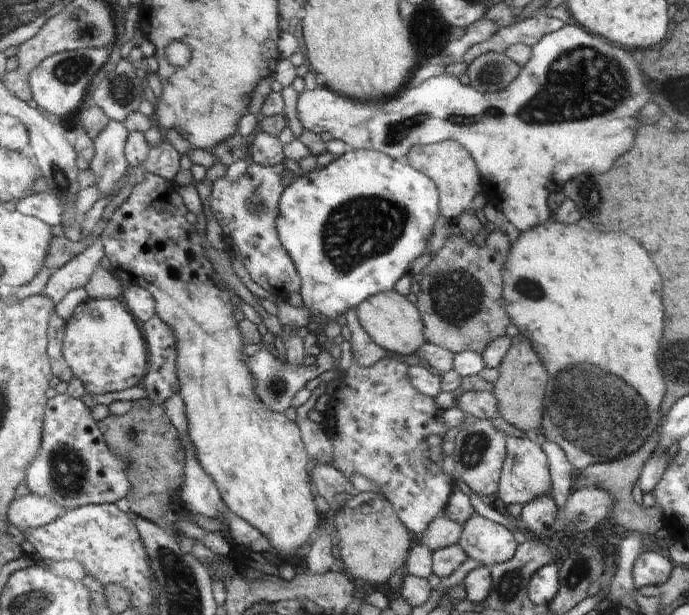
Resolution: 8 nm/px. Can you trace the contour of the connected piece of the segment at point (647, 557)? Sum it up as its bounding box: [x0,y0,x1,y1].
[632,549,672,588]

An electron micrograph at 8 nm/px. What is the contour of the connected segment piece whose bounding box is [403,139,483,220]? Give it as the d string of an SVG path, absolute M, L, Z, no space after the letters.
M448 139L431 145L418 145L411 148L403 162L425 173L434 180L441 194L440 210L444 218L458 218L464 210L471 208L474 196L483 190L480 184L480 174L476 168L476 161L473 155L464 148L458 141Z

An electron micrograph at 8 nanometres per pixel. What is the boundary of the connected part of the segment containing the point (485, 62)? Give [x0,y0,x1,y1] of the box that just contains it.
[466,52,521,93]

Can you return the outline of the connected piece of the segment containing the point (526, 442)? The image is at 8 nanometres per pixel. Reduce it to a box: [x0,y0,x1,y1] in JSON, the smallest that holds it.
[497,436,552,506]

